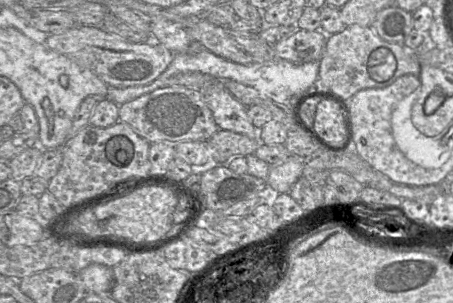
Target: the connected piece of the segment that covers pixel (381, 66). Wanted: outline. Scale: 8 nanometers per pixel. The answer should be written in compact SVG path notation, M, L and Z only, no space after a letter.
M355 24L345 26L342 31L327 36L324 54L319 61L318 78L325 90L330 90L347 100L360 90L384 88L403 75L419 75L420 71L421 65L415 51L404 47L403 44L381 39L370 27Z

